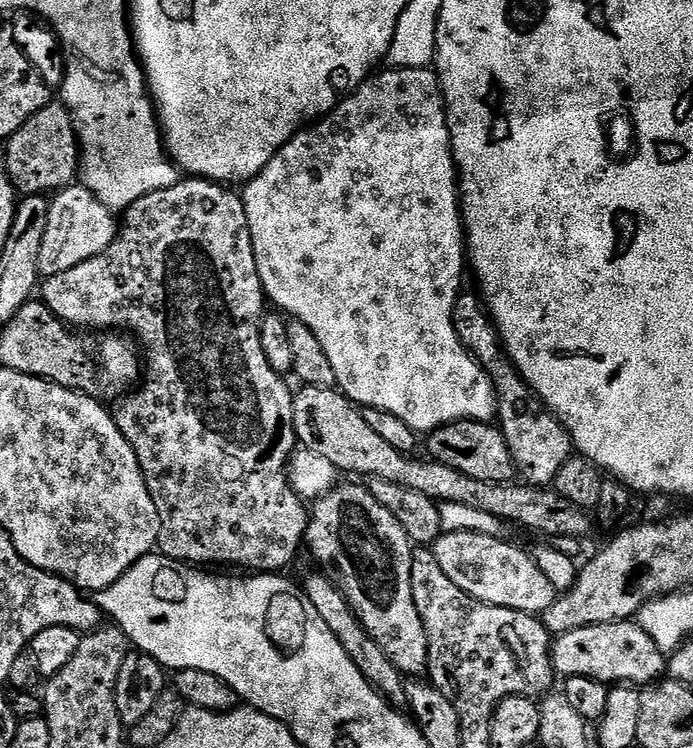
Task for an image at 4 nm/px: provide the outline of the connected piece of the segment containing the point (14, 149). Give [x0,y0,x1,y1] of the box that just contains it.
[2,102,80,197]

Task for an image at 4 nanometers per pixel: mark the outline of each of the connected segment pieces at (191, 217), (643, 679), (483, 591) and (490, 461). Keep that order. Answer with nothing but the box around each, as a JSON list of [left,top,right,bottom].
[[42,178,310,574],[552,620,666,686],[430,532,558,614],[427,420,518,484]]

